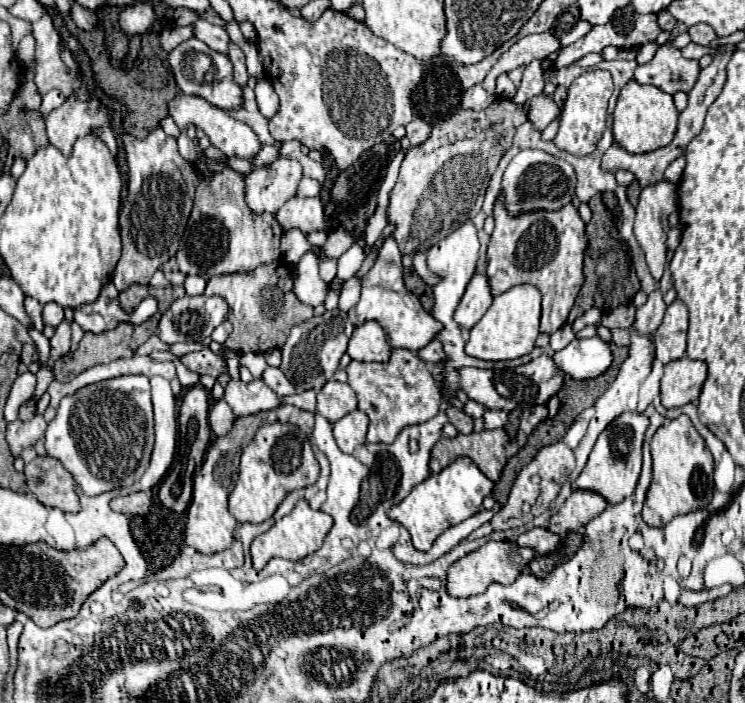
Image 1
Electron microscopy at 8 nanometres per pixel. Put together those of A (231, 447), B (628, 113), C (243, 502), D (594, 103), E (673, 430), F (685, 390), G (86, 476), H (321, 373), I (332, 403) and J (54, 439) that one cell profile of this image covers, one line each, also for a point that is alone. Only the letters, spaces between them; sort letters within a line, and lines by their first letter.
A
B
C
D
E
F
G J
H
I

